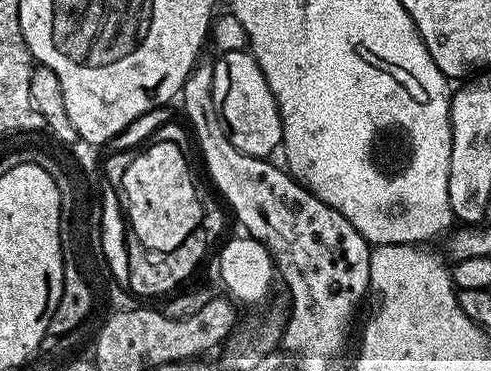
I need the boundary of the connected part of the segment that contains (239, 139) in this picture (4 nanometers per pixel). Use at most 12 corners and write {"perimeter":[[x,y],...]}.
{"perimeter":[[247,49],[214,62],[228,138],[255,158],[284,133],[270,84]]}

